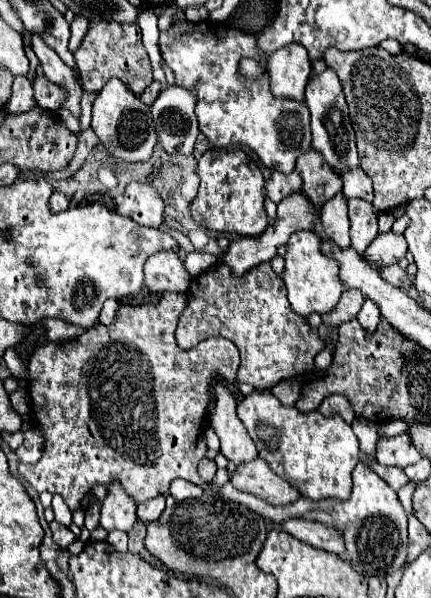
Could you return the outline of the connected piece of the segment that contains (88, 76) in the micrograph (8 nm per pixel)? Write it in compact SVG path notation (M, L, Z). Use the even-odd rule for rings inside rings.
M91 22L74 57L83 79L82 89L86 93L98 94L110 78L121 78L125 86L139 96L153 82L151 62L141 44L141 28L137 24Z

